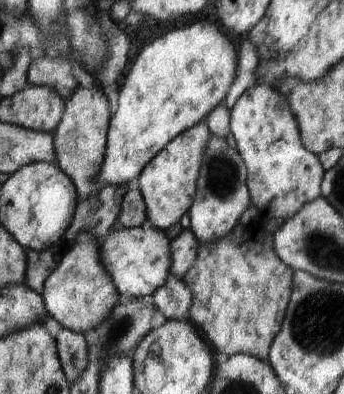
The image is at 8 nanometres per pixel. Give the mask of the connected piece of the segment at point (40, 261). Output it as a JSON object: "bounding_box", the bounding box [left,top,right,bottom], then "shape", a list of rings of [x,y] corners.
{"bounding_box":[24,243,65,294],"shape":[[[55,243],[42,251],[24,249],[27,255],[27,266],[25,271],[25,284],[37,294],[42,294],[44,282],[47,277],[58,267],[65,249],[60,243]]]}

